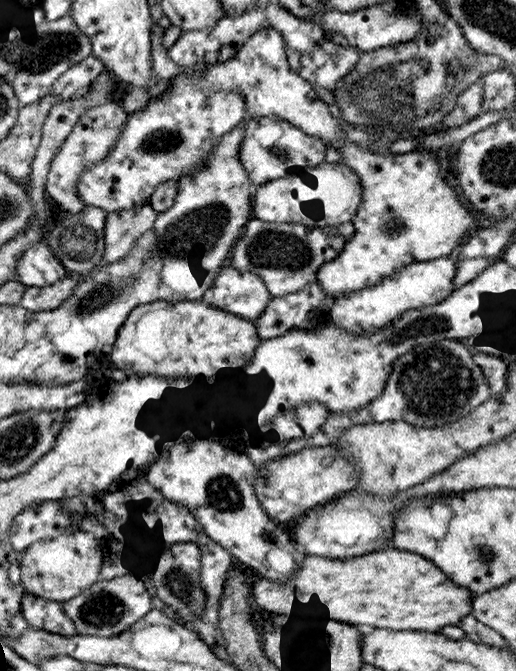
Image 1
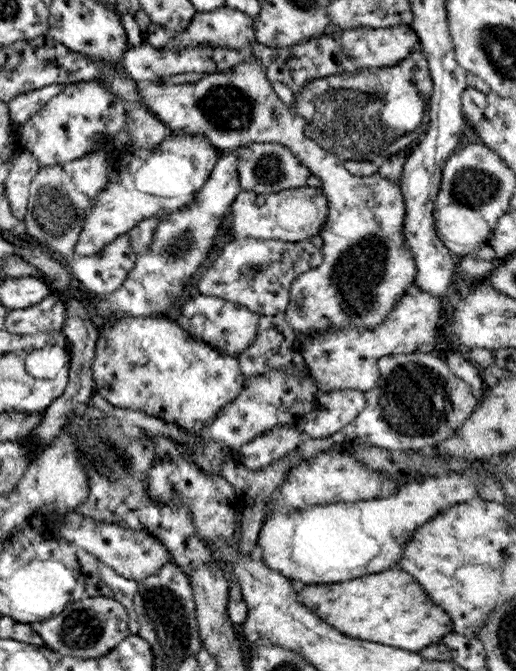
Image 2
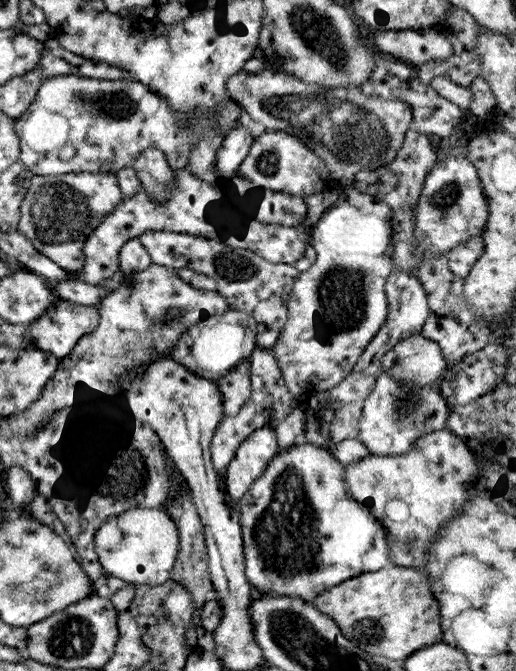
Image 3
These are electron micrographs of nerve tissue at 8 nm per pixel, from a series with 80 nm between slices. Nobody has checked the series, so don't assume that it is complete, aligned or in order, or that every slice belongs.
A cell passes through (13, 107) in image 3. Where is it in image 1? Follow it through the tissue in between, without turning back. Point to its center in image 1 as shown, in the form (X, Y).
(79, 78)

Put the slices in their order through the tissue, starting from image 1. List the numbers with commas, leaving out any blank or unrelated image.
1, 2, 3

